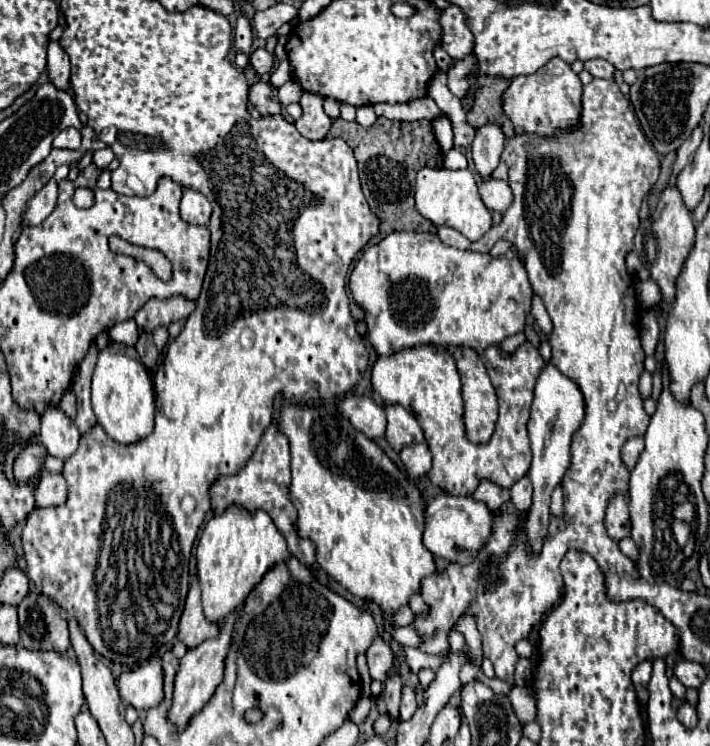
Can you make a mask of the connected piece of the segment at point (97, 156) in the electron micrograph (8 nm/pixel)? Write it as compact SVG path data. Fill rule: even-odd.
M104 148L104 150L96 150L96 152L94 152L92 162L94 162L96 166L104 168L104 166L108 166L108 164L110 164L114 158L116 158L116 156L114 156L114 152L112 152L110 148Z

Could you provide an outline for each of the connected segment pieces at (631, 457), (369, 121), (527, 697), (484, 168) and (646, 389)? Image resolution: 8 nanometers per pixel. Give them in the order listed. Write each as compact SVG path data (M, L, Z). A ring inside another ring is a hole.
M642 436L628 438L626 444L622 446L622 462L624 462L624 466L632 468L636 464L636 460L640 458L642 450L644 450L644 438Z
M368 104L368 106L364 106L364 108L356 108L356 122L360 124L360 126L364 126L364 128L368 128L368 126L372 126L374 122L376 122L376 112L374 112L374 108Z
M514 686L512 692L508 694L508 698L510 698L512 708L522 724L536 720L536 700L534 700L530 686Z
M486 122L476 128L476 138L472 142L472 160L480 176L490 176L500 162L504 150L504 132L496 122Z
M644 370L639 378L638 389L643 399L649 397L652 393L652 374Z

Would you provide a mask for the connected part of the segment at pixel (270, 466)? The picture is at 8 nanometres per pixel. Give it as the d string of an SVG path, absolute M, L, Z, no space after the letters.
M270 424L266 428L256 452L248 460L248 464L238 474L222 476L220 480L216 480L216 484L210 490L212 508L214 508L214 512L224 512L224 508L228 508L228 504L244 504L244 508L252 508L252 512L256 508L268 512L272 516L276 528L280 530L280 534L286 538L290 554L296 556L304 566L318 570L318 562L312 556L312 542L304 540L304 538L300 538L296 534L296 528L294 528L296 510L294 510L294 506L290 502L288 488L290 488L288 440L286 440L286 436L280 436L280 432L276 432L276 424Z

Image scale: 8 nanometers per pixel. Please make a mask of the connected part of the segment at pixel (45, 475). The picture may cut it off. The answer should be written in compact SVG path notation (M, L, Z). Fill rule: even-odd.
M40 470L38 482L34 484L36 506L60 506L68 500L68 484L62 474Z

